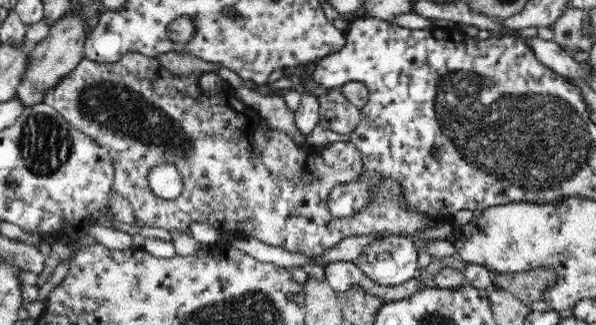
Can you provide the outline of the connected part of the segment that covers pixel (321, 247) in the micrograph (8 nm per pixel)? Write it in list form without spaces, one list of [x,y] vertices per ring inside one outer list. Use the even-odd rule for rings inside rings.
[[[136,52],[126,53],[120,61],[115,63],[95,63],[89,59],[82,58],[82,61],[78,63],[78,66],[72,73],[68,73],[66,76],[62,76],[62,81],[50,89],[44,97],[44,104],[53,107],[60,113],[60,116],[64,117],[67,123],[70,123],[76,130],[83,132],[91,138],[94,138],[100,146],[104,146],[105,151],[110,153],[114,164],[114,177],[113,188],[119,197],[128,199],[130,206],[132,206],[133,212],[137,216],[137,219],[142,219],[145,225],[150,227],[162,227],[162,229],[172,230],[174,232],[188,232],[189,225],[192,222],[202,222],[210,224],[212,228],[218,230],[220,233],[224,232],[228,235],[234,235],[234,237],[248,237],[256,238],[268,245],[275,245],[276,247],[282,247],[286,251],[294,251],[294,253],[304,253],[308,256],[319,256],[325,249],[334,247],[340,243],[344,238],[350,236],[364,236],[371,235],[372,233],[388,233],[396,235],[408,235],[408,233],[416,233],[420,229],[432,229],[432,227],[439,227],[438,222],[434,222],[430,216],[426,214],[420,216],[416,210],[412,210],[412,206],[408,206],[407,201],[403,199],[403,188],[400,183],[390,179],[382,178],[379,182],[378,189],[374,193],[371,193],[372,201],[367,206],[364,206],[354,216],[345,218],[336,218],[332,216],[332,212],[328,210],[328,195],[333,188],[340,185],[347,185],[354,181],[358,175],[362,175],[362,169],[364,169],[364,162],[362,162],[362,154],[356,150],[356,146],[350,141],[342,142],[337,141],[333,144],[326,146],[322,152],[316,157],[306,153],[306,149],[302,149],[302,146],[296,145],[290,138],[286,136],[284,132],[270,128],[270,125],[261,119],[258,113],[250,110],[245,104],[242,104],[240,100],[236,99],[236,89],[226,84],[221,88],[221,91],[216,96],[206,96],[204,92],[200,90],[200,74],[193,74],[188,77],[178,77],[170,70],[164,68],[158,58],[148,57]],[[159,163],[174,164],[180,172],[180,178],[184,188],[182,194],[174,200],[164,200],[158,198],[152,192],[150,188],[150,182],[148,181],[149,169],[158,165]]]

